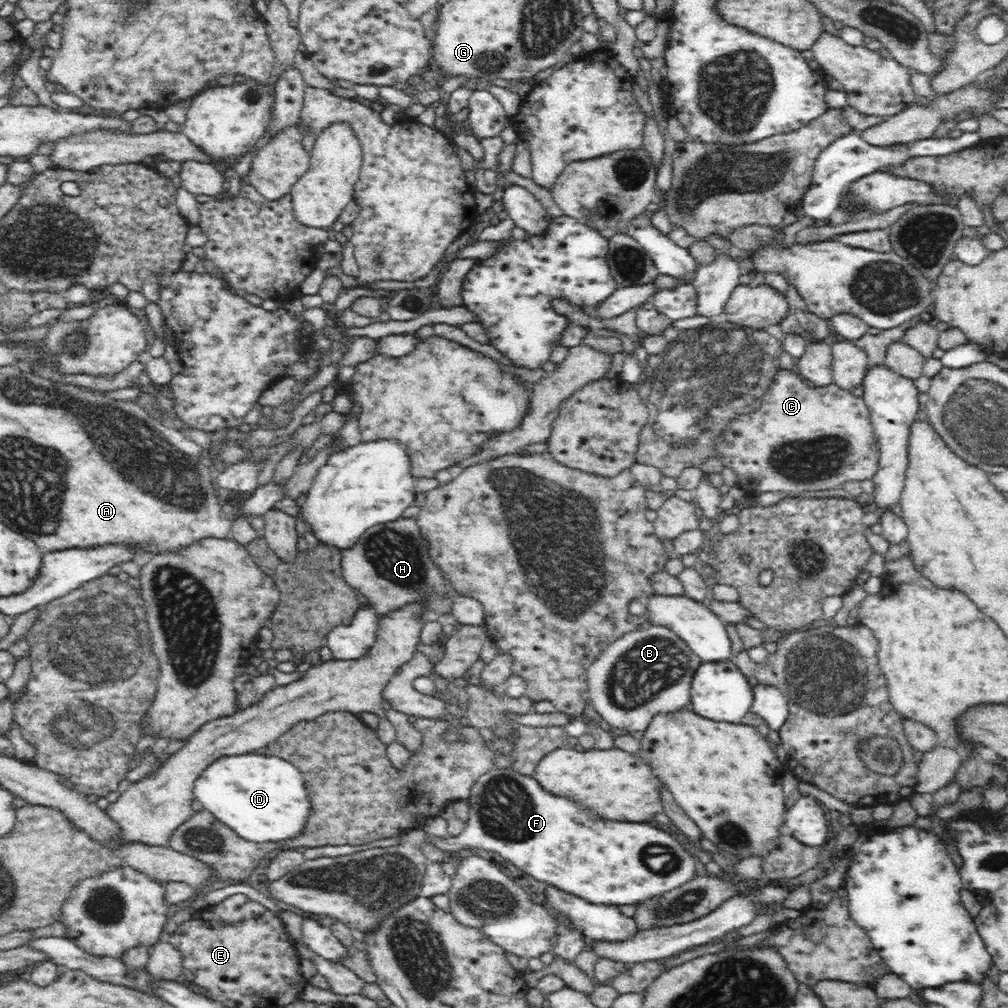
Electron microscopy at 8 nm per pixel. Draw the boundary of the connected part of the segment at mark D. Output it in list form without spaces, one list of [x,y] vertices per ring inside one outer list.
[[[246,753],[222,756],[195,780],[193,798],[231,828],[242,840],[266,843],[301,836],[304,822],[311,815],[310,798],[306,796],[303,774],[282,757]]]

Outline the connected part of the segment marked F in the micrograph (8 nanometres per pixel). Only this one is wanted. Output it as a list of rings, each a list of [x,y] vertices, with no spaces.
[[[494,766],[492,770],[486,771],[476,783],[472,784],[472,788],[469,792],[468,801],[468,818],[465,821],[464,828],[457,836],[439,837],[433,843],[446,854],[451,851],[459,851],[464,848],[480,848],[480,850],[486,850],[494,854],[494,858],[502,858],[510,864],[514,864],[516,868],[528,872],[528,876],[540,880],[540,882],[546,882],[546,884],[552,884],[552,886],[558,887],[563,891],[575,894],[594,905],[611,905],[620,906],[621,904],[634,905],[638,902],[644,902],[644,900],[650,900],[650,898],[656,898],[656,896],[662,896],[666,892],[670,892],[680,886],[686,880],[696,876],[696,855],[693,852],[688,851],[682,847],[682,844],[678,843],[669,833],[662,831],[654,826],[650,826],[650,823],[639,822],[616,822],[616,820],[590,820],[590,816],[586,816],[586,812],[578,812],[578,808],[574,808],[574,804],[566,804],[566,800],[554,800],[554,796],[546,796],[546,792],[542,792],[542,788],[538,788],[538,784],[534,784],[534,776],[528,776],[518,772],[514,767],[501,768]]]

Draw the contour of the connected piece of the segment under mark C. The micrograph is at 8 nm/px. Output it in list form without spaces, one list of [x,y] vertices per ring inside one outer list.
[[[793,366],[792,368],[776,368],[774,376],[771,377],[771,386],[763,394],[759,408],[754,412],[743,413],[742,416],[732,416],[726,422],[726,428],[722,428],[712,437],[712,456],[722,460],[725,466],[730,467],[730,472],[734,472],[734,476],[738,477],[736,485],[738,488],[742,488],[745,496],[758,496],[761,492],[770,492],[770,496],[782,496],[782,500],[784,500],[790,497],[806,496],[804,492],[838,492],[838,488],[846,488],[846,484],[854,484],[854,480],[872,479],[878,470],[879,446],[873,426],[869,421],[869,408],[865,405],[862,397],[856,397],[849,390],[834,384],[826,387],[814,387],[814,384],[803,380],[796,367]]]

